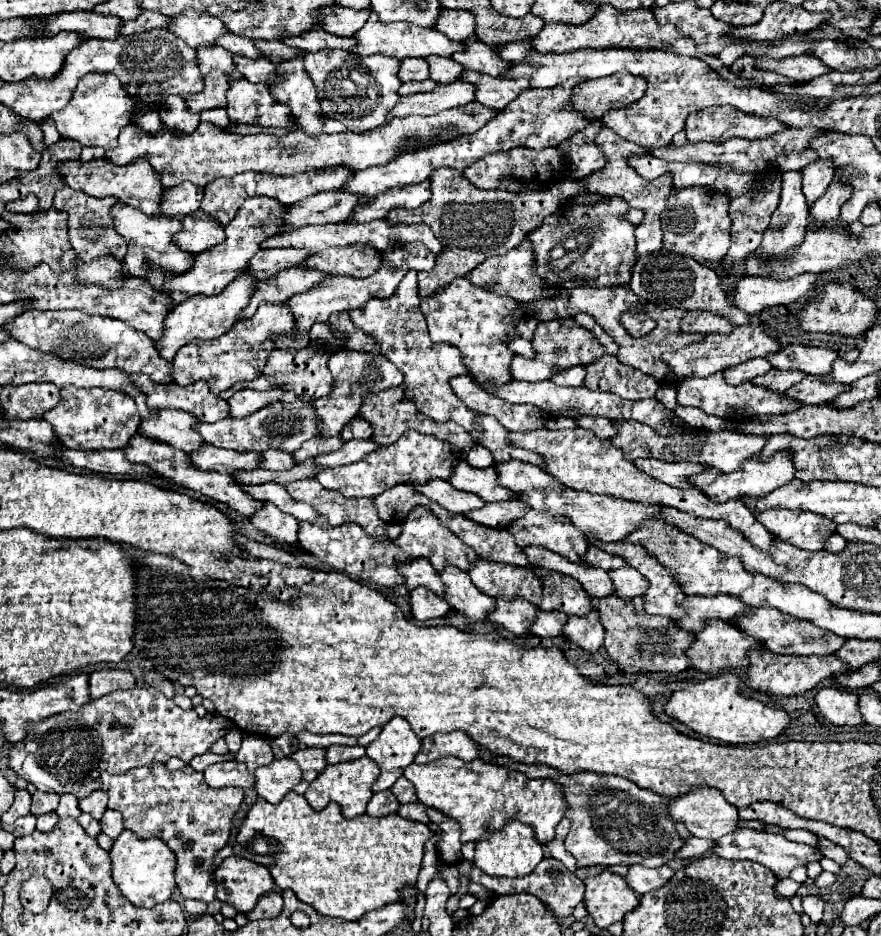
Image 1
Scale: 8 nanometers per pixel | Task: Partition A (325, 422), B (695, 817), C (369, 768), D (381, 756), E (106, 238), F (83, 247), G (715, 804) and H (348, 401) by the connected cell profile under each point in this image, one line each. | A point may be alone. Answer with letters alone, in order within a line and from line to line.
A H
B G
C
D
E F

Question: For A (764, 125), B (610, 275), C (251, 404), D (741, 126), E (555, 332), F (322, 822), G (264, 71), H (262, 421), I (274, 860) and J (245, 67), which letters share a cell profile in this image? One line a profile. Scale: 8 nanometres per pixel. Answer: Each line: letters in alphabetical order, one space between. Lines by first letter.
A D
B
C
E
F I
G J
H

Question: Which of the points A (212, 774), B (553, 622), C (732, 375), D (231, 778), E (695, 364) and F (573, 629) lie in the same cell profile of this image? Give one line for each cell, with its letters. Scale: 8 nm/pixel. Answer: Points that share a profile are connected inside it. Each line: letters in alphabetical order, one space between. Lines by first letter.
A D
B
C
E
F

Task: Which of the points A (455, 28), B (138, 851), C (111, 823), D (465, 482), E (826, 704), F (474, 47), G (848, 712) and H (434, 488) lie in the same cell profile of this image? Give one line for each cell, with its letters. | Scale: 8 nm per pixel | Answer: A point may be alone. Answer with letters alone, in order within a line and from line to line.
A
B
C
D
E G
F
H

